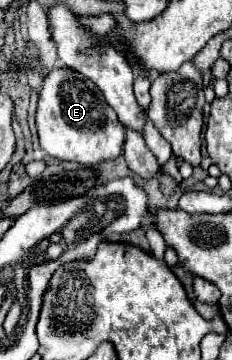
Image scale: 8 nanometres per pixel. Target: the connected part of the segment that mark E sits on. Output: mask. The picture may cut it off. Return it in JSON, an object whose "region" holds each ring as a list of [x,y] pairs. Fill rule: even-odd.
{"region":[[[51,70],[39,92],[37,130],[41,148],[59,160],[77,162],[81,166],[93,166],[99,162],[115,160],[125,142],[125,128],[119,122],[115,110],[107,106],[99,88],[75,70]]]}

